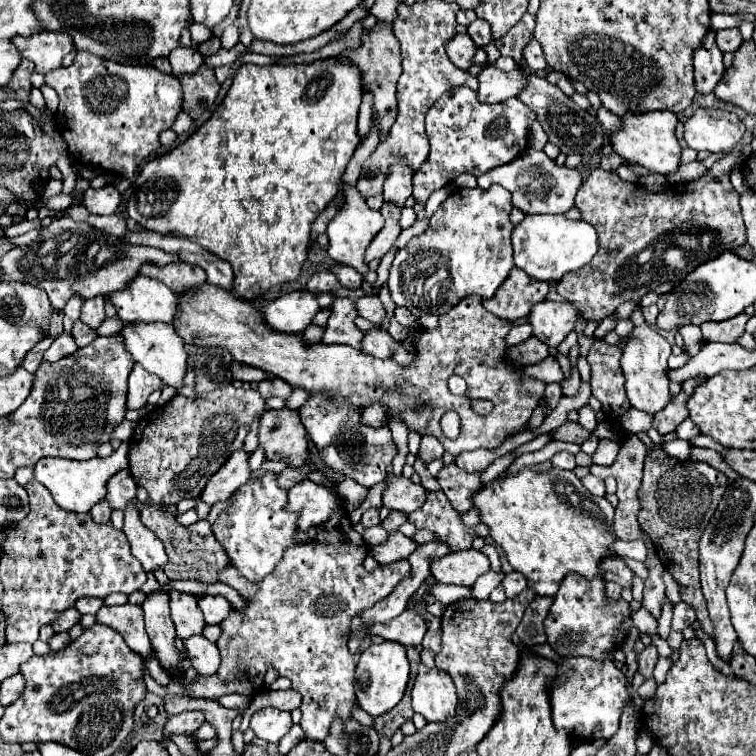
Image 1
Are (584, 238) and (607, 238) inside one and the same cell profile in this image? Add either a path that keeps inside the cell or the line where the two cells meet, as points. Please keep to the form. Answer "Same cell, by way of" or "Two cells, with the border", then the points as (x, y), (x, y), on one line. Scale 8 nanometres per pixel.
Two cells, with the border (567, 274), (574, 270), (582, 269), (582, 266), (590, 263), (590, 260), (598, 251), (596, 229), (591, 224), (588, 224), (588, 222), (579, 219)

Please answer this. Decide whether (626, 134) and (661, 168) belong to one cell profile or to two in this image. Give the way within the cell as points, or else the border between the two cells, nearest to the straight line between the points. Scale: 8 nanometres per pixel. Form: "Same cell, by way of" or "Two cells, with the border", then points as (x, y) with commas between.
Same cell, by way of (646, 146)

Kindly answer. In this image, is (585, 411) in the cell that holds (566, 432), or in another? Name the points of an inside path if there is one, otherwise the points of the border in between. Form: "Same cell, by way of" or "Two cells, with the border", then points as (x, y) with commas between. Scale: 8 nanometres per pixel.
Two cells, with the border (577, 422), (578, 424), (581, 424), (586, 430), (588, 430), (588, 432), (591, 433)

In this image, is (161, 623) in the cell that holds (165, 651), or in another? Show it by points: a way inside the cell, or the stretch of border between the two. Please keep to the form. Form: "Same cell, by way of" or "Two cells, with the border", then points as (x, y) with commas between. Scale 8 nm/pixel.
Same cell, by way of (161, 639)

